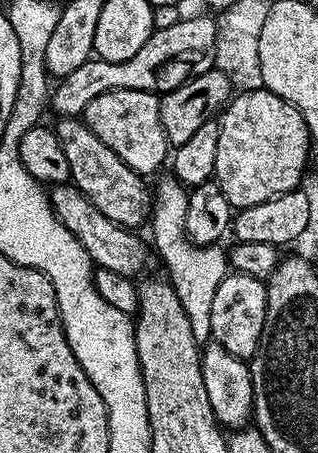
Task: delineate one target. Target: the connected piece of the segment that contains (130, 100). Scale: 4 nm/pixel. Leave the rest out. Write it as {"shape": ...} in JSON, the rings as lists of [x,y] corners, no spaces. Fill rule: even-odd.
{"shape":[[[105,91],[87,105],[82,115],[87,126],[133,171],[141,175],[158,174],[169,157],[165,127],[161,127],[159,97],[149,91]]]}

